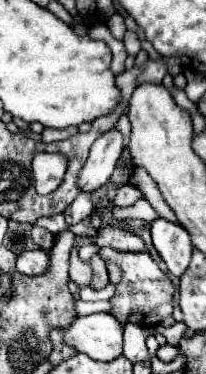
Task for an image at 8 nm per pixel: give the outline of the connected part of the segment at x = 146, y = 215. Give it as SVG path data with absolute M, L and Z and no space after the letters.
M144 197L139 198L132 206L113 208L112 214L115 222L124 219L141 219L146 222L152 222L159 218L157 212Z

